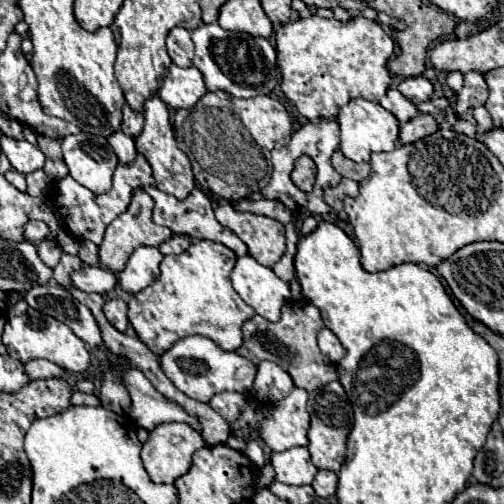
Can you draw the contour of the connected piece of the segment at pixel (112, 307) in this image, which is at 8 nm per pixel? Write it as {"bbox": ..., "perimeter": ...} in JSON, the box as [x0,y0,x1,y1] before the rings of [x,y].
{"bbox":[103,299,129,331],"perimeter":[[[109,299],[103,305],[103,313],[107,317],[107,321],[117,329],[117,331],[125,331],[129,321],[127,321],[127,303],[123,299]]]}

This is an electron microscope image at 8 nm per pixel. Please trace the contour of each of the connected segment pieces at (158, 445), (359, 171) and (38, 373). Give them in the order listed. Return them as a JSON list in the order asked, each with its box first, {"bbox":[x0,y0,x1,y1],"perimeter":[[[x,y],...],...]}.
[{"bbox":[141,423,205,483],"perimeter":[[[163,423],[149,433],[149,439],[143,443],[141,459],[145,471],[149,473],[153,483],[173,483],[181,475],[185,475],[191,467],[191,455],[205,445],[203,437],[191,429],[187,423]]]},{"bbox":[333,151,371,181],"perimeter":[[[335,151],[333,153],[333,167],[345,177],[345,179],[351,179],[351,181],[363,181],[369,171],[371,171],[371,165],[369,163],[355,163],[347,157],[343,157],[341,151]]]},{"bbox":[25,359,65,379],"perimeter":[[[37,359],[37,361],[31,361],[25,365],[25,371],[31,379],[47,379],[47,377],[55,377],[55,379],[65,379],[65,369],[51,363],[51,361],[43,361],[43,359]]]}]

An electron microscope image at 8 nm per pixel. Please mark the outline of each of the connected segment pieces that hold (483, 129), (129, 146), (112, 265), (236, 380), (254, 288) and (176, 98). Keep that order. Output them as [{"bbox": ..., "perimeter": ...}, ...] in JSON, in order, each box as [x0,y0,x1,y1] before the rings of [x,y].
[{"bbox":[473,107,493,135],"perimeter":[[[477,107],[477,109],[473,109],[473,117],[475,117],[475,121],[477,121],[477,131],[479,131],[479,135],[483,135],[483,133],[487,133],[487,131],[493,129],[491,115],[487,113],[485,107]]]},{"bbox":[107,131,137,163],"perimeter":[[[117,131],[117,133],[113,133],[111,137],[107,137],[107,141],[109,141],[111,147],[115,149],[115,153],[117,153],[117,157],[119,157],[121,163],[131,163],[131,161],[135,159],[137,149],[135,149],[135,141],[133,141],[129,135]]]},{"bbox":[99,189,171,273],"perimeter":[[[133,189],[133,195],[131,195],[131,205],[127,207],[127,211],[123,215],[119,215],[105,231],[105,237],[103,237],[103,243],[99,247],[99,259],[105,267],[109,267],[111,271],[119,273],[129,255],[137,249],[137,247],[143,247],[143,245],[151,245],[151,247],[159,247],[163,241],[169,241],[171,239],[171,229],[165,229],[165,227],[159,227],[153,223],[151,219],[151,211],[153,211],[153,199],[143,191],[143,189]]]},{"bbox":[161,335,257,403],"perimeter":[[[201,335],[177,341],[169,351],[161,355],[161,367],[179,391],[201,403],[207,403],[215,393],[221,391],[249,391],[257,373],[257,367],[249,359],[237,353],[225,353],[213,341]]]},{"bbox":[231,255,291,321],"perimeter":[[[251,255],[237,259],[231,271],[231,283],[239,297],[267,321],[279,321],[281,307],[291,297],[289,283],[279,279],[273,269],[257,263]]]},{"bbox":[159,65,207,109],"perimeter":[[[171,65],[169,75],[163,79],[163,85],[159,89],[159,97],[173,109],[191,109],[205,95],[205,91],[207,87],[199,69],[181,69],[177,65]]]}]

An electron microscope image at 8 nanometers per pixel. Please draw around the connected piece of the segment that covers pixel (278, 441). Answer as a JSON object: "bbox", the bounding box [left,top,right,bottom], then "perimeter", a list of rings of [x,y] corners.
{"bbox":[259,389,309,451],"perimeter":[[[293,389],[283,401],[275,401],[267,407],[269,415],[259,423],[259,437],[271,451],[285,451],[309,443],[309,413],[305,403],[307,393],[303,389]]]}

